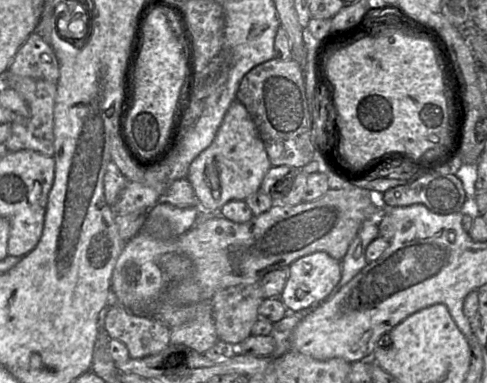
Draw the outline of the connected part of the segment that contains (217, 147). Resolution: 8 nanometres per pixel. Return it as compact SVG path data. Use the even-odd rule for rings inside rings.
M235 99L228 108L218 132L210 144L190 164L186 179L191 183L202 210L219 212L231 200L245 200L260 189L262 180L272 167L259 131L246 107Z

